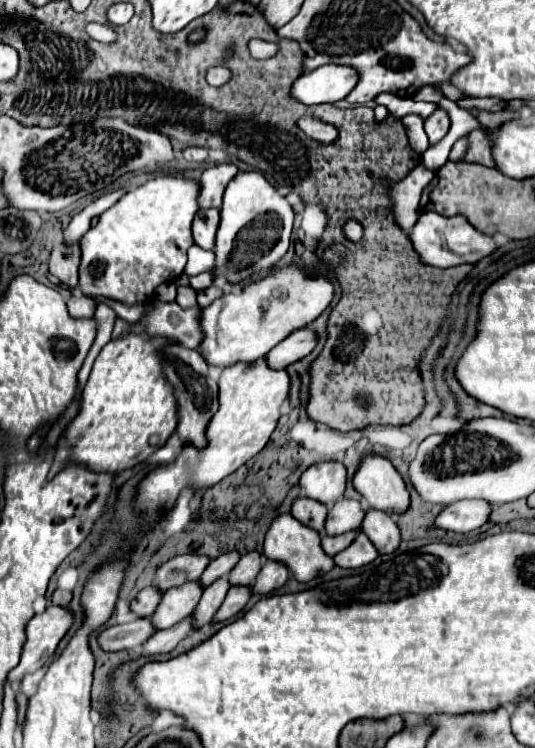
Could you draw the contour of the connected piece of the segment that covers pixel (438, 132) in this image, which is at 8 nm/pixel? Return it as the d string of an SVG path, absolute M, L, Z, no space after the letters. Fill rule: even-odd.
M436 109L436 111L424 121L424 125L426 125L426 133L428 133L430 143L438 143L438 141L448 133L448 129L450 129L450 117L448 117L446 111Z

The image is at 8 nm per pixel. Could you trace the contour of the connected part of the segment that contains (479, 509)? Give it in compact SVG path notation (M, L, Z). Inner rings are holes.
M478 499L456 501L436 517L436 527L450 529L456 533L468 533L482 527L488 521L490 511L492 507L488 501L478 501Z

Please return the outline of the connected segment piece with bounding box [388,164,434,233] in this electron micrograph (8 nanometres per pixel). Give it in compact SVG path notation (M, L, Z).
M417 165L406 179L396 181L390 191L390 199L394 201L394 217L406 233L414 227L414 221L418 221L420 211L420 197L422 189L434 178L434 172L424 165Z

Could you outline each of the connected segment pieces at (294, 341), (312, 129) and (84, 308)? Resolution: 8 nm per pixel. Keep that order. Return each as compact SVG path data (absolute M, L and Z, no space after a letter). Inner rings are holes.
M310 327L298 329L292 335L288 335L282 343L278 343L266 355L266 361L272 369L284 369L284 367L304 359L306 355L310 355L314 351L316 343L318 343L318 335Z
M302 117L302 119L298 121L298 127L300 127L308 137L312 137L312 139L316 139L316 141L320 141L320 143L330 143L332 139L338 137L338 131L336 131L332 125L324 123L324 121L316 121L316 119L312 119L312 117Z
M74 293L68 301L68 311L72 317L94 317L96 301L82 293Z

